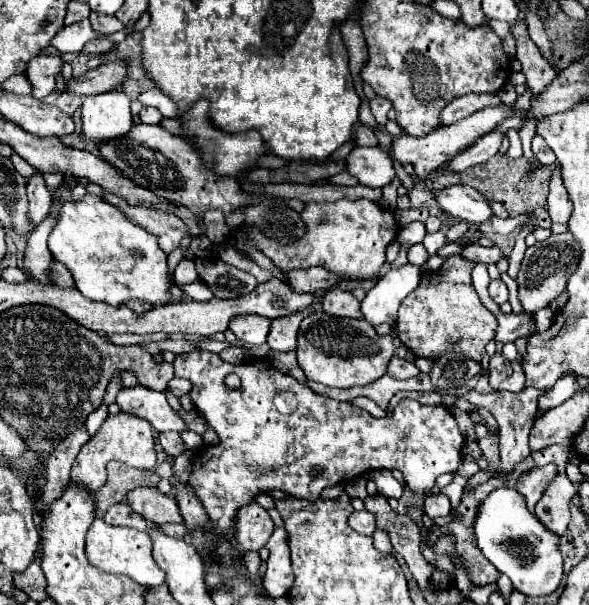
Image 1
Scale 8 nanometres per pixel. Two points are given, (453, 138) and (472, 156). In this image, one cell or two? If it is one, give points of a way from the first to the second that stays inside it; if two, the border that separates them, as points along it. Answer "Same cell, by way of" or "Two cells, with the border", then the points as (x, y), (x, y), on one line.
Two cells, with the border (415, 174), (425, 177), (430, 171), (438, 169), (438, 167), (447, 163), (450, 159), (455, 158), (459, 152), (465, 150)

